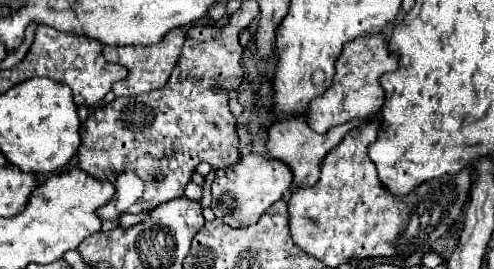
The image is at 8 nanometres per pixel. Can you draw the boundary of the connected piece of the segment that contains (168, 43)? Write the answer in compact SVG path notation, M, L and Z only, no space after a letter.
M174 28L172 32L168 32L154 46L104 46L104 58L108 62L116 62L116 64L122 64L128 68L128 76L122 82L116 82L112 86L112 92L116 96L138 96L138 94L162 88L168 82L180 54L182 54L182 46L184 46L184 32L180 28Z

